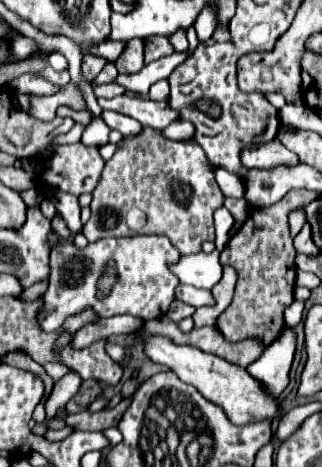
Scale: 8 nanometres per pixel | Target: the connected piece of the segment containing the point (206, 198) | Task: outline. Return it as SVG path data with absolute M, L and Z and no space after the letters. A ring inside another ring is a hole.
M143 127L141 133L123 137L117 143L115 155L105 163L103 173L99 177L97 187L93 189L91 201L91 219L83 225L83 235L89 241L97 241L101 237L125 237L133 233L165 233L183 255L197 253L203 241L215 241L215 225L213 213L215 209L223 207L225 195L215 181L215 167L209 163L201 145L195 139L189 141L171 141L163 137L161 131ZM129 209L141 209L147 215L145 225L139 231L129 229L127 213Z

